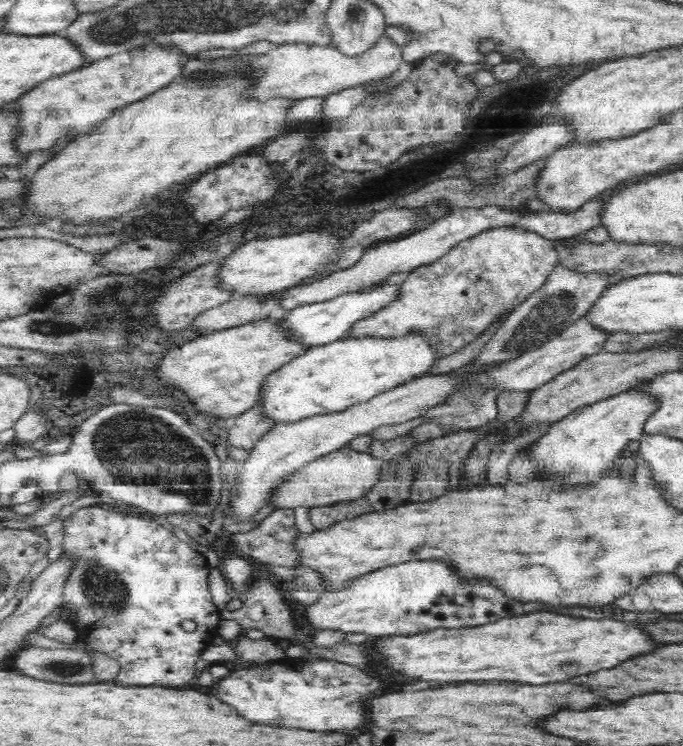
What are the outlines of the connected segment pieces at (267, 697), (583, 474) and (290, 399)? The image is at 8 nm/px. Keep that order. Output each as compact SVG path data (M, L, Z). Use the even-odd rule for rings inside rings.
M291 659L285 664L266 665L253 669L252 671L235 671L230 676L220 680L216 688L216 698L230 708L234 708L242 718L254 720L260 724L278 724L278 726L294 726L294 728L304 728L304 730L336 730L338 726L354 728L358 726L358 712L354 708L346 708L346 702L354 700L356 697L374 692L380 686L376 677L368 676L364 670L338 662L337 660L324 660L305 662Z
M618 394L609 400L602 400L601 402L590 404L586 407L581 407L573 410L568 416L552 423L548 430L534 442L530 443L523 449L523 456L527 462L531 462L533 466L533 478L530 481L537 482L537 484L548 484L550 492L566 492L574 486L580 484L592 484L602 480L606 471L612 466L614 460L618 456L626 453L626 445L630 441L639 441L642 434L642 425L649 415L649 412L656 408L656 405L648 399L648 396L641 396L641 394Z
M408 336L402 340L338 339L326 346L310 348L278 370L269 372L257 390L257 401L252 407L257 405L262 419L271 424L270 429L296 424L318 416L334 415L402 384L411 376L429 369L434 363L436 363L434 353L423 342L421 336Z

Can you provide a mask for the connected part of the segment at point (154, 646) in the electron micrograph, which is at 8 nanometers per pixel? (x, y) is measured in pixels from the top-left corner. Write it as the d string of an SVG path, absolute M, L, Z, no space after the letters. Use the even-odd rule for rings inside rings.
M95 504L80 508L61 521L61 558L71 563L63 582L60 608L74 616L71 626L76 632L77 642L116 662L120 672L114 676L114 684L184 686L198 676L196 665L202 652L219 636L217 627L222 610L214 603L209 590L209 564L202 554L180 540L172 530L142 520L140 516L124 516L120 512L108 512L108 507ZM183 621L195 622L196 631L185 632L181 627Z

